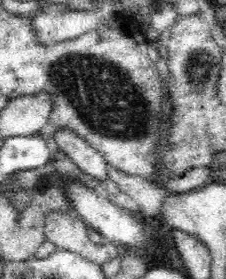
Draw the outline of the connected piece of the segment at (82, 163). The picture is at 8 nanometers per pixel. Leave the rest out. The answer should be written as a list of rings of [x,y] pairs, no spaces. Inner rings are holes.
[[[58,129],[54,133],[54,141],[58,143],[60,153],[64,153],[84,175],[90,175],[98,185],[112,181],[110,165],[104,161],[104,157],[98,155],[98,151],[94,151],[94,147],[88,145],[74,131]]]

